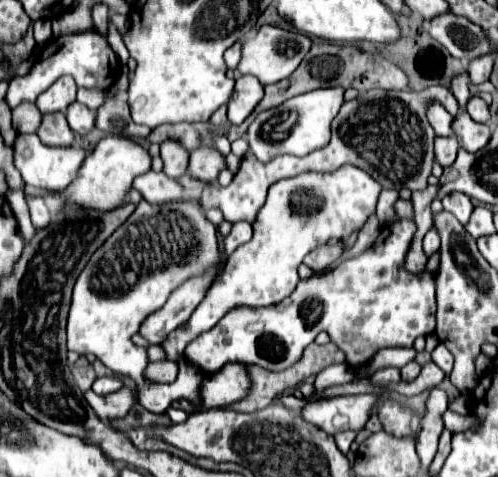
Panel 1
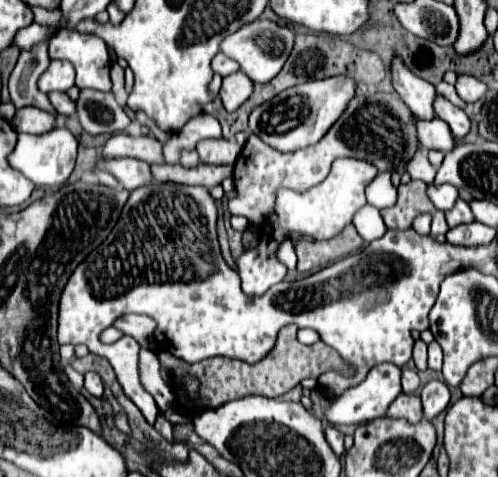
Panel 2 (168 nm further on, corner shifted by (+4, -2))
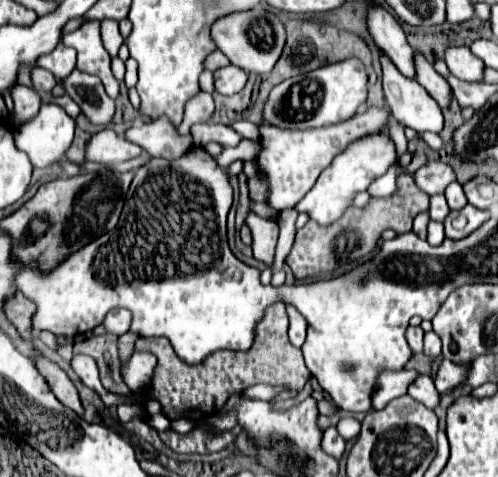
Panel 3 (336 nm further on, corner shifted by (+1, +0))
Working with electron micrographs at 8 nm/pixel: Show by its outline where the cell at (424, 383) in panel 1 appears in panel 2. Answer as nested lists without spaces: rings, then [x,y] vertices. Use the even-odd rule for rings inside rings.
[[[417,340],[417,342],[415,342],[413,360],[415,360],[417,370],[427,370],[427,344],[425,344],[423,340]]]

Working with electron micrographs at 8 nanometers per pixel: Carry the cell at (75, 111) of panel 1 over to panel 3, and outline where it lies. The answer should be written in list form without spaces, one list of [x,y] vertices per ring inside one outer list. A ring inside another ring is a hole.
[[[32,66],[30,78],[32,78],[32,86],[38,92],[50,92],[58,82],[50,72],[44,72],[44,68],[38,68],[38,66]]]

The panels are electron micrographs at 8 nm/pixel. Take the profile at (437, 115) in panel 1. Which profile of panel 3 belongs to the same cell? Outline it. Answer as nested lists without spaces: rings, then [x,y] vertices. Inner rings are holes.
[[[368,6],[368,16],[366,16],[366,26],[376,42],[378,48],[382,48],[390,60],[400,68],[404,76],[414,78],[414,50],[406,42],[404,30],[400,22],[384,8],[372,8]]]

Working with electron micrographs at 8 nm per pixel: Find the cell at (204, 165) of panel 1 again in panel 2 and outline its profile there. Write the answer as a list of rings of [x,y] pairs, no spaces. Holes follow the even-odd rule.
[[[203,140],[197,144],[201,164],[233,164],[241,152],[241,146],[235,140]]]

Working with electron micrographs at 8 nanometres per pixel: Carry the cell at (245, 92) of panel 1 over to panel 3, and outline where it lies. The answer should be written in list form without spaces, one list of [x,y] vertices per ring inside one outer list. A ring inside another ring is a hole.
[[[224,66],[220,70],[214,72],[214,86],[216,86],[216,92],[220,94],[236,94],[244,88],[246,84],[246,78],[248,74],[242,70],[242,68],[236,68],[236,66]]]

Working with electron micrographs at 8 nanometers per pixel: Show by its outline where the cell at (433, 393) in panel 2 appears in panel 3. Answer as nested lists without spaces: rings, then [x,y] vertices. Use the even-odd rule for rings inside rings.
[[[442,360],[438,376],[434,380],[436,388],[440,390],[440,394],[456,388],[458,382],[464,380],[464,372],[468,372],[468,364],[452,364],[450,360]]]

